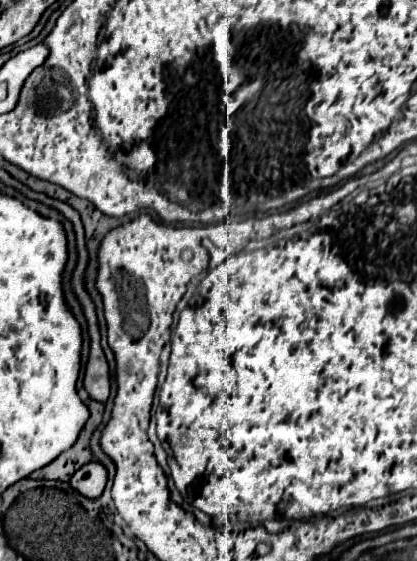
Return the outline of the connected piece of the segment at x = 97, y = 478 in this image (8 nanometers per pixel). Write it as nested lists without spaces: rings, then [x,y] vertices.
[[[97,462],[85,464],[69,480],[71,488],[83,494],[85,498],[99,498],[105,488],[105,482],[107,482],[107,470]]]

